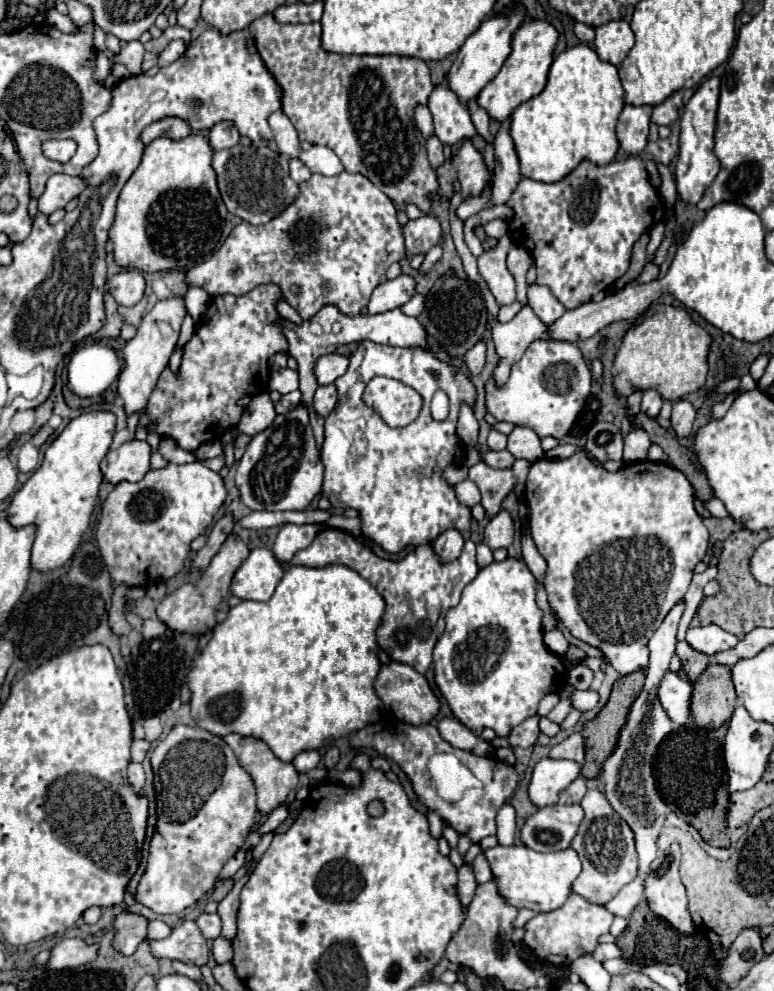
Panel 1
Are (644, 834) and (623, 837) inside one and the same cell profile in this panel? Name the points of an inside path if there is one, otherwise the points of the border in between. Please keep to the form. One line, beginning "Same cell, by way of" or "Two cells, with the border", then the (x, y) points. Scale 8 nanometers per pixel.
Two cells, with the border (604, 793), (611, 808), (629, 825), (629, 828), (632, 828), (637, 851), (638, 868), (636, 876), (631, 882), (625, 884), (619, 892)

